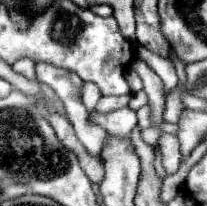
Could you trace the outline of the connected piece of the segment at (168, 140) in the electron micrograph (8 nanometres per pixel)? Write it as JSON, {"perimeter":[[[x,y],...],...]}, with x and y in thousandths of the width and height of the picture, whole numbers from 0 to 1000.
{"perimeter":[[[792,650],[773,670],[773,728],[792,757],[792,816],[812,845],[841,845],[870,806],[870,689],[841,650]]]}

